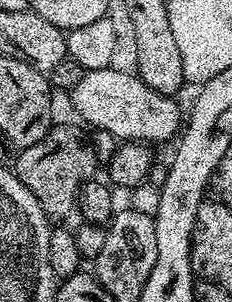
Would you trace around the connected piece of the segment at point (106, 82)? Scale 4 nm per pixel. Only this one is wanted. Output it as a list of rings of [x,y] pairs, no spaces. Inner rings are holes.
[[[114,66],[86,72],[79,83],[70,88],[71,103],[75,111],[91,127],[99,131],[108,131],[115,141],[134,141],[156,145],[166,139],[174,140],[181,131],[181,115],[176,100],[170,95],[162,95],[149,85],[145,85],[139,76],[127,71],[115,71]]]

